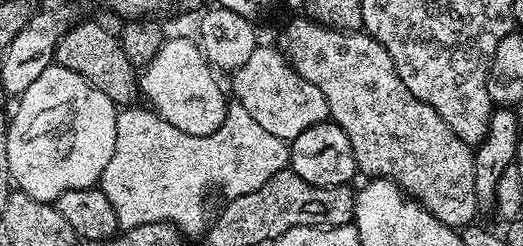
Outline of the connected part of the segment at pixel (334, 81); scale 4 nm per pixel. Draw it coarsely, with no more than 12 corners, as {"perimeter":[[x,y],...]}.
{"perimeter":[[309,18],[280,51],[358,172],[450,228],[480,211],[471,145],[365,31]]}

